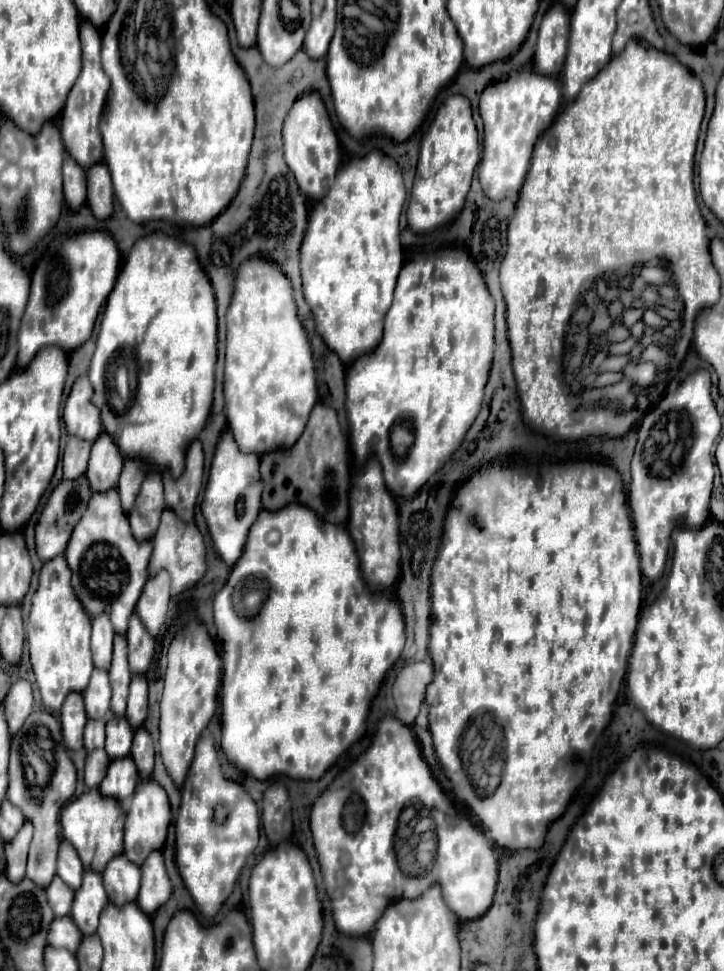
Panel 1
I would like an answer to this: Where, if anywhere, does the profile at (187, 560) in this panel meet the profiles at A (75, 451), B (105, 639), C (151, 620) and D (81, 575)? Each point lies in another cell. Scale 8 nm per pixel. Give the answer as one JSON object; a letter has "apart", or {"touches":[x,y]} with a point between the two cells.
{"A":"apart","B":"apart","C":{"touches":[169,576]},"D":{"touches":[149,557]}}

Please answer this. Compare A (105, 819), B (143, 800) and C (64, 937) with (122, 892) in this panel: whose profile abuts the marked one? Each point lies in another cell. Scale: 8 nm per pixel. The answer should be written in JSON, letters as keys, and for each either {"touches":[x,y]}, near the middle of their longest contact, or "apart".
{"A":{"touches":[109,861]},"B":{"touches":[129,859]},"C":"apart"}

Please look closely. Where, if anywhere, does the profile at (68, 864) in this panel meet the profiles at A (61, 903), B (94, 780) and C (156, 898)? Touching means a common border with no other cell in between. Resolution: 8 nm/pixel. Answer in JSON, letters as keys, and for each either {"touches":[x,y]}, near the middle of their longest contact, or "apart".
{"A":{"touches":[65,881]},"B":"apart","C":"apart"}

